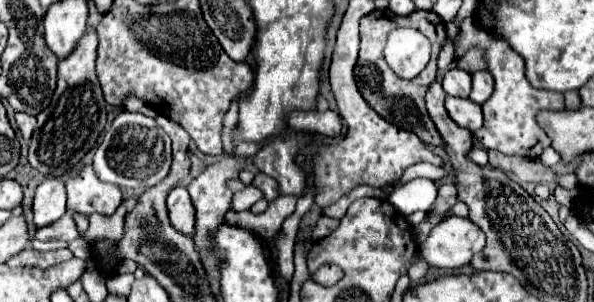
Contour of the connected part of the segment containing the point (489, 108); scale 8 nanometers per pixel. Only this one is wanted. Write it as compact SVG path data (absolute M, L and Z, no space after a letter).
M466 18L460 24L460 32L462 32L460 48L456 50L456 54L464 56L464 52L470 50L472 46L480 46L484 50L486 60L488 60L488 70L496 82L494 94L488 98L488 102L482 104L484 126L478 132L474 132L476 140L486 150L500 150L502 154L508 154L508 156L536 158L542 152L542 146L536 150L534 150L534 146L540 142L546 142L546 146L548 146L544 132L536 124L536 114L540 110L564 110L564 94L534 88L524 74L524 60L518 56L518 52L514 52L506 44L504 38L496 38L492 34L486 34L484 30L476 28L472 18Z

